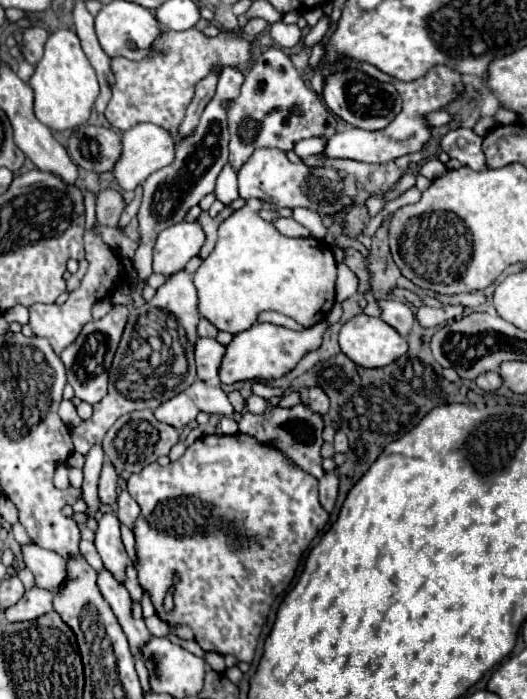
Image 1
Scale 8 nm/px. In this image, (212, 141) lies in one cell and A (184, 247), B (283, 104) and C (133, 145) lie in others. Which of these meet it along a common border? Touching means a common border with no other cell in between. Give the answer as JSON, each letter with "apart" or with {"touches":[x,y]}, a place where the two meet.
{"A":{"touches":[155,241]},"B":{"touches":[226,118]},"C":{"touches":[165,165]}}

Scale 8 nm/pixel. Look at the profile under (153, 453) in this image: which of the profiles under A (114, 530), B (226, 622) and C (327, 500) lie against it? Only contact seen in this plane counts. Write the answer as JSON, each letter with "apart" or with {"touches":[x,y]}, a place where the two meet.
{"A":"apart","B":{"touches":[142,468]},"C":"apart"}

